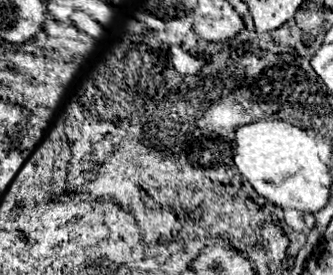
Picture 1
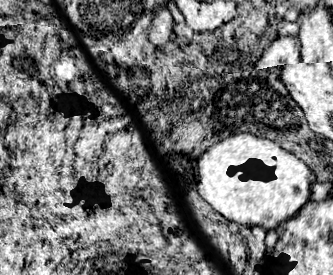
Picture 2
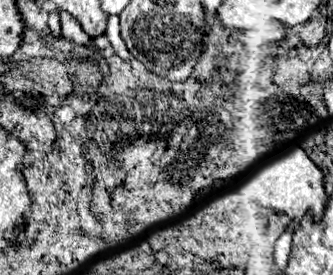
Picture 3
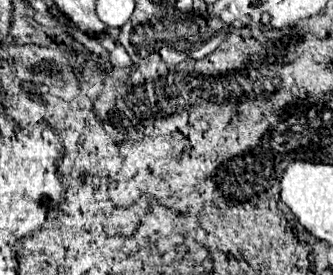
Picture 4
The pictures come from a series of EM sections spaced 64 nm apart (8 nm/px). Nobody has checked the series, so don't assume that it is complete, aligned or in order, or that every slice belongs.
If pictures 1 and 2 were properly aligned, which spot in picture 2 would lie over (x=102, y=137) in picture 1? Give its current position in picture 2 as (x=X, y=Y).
(x=103, y=141)

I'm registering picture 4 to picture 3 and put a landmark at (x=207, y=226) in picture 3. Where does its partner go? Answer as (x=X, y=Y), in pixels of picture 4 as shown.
(x=249, y=237)

